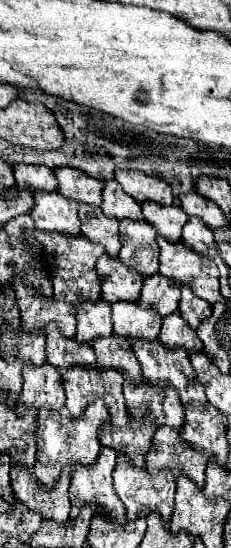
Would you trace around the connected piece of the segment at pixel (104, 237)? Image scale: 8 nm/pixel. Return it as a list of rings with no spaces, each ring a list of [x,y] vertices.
[[[80,205],[78,217],[82,221],[82,235],[92,243],[102,245],[106,249],[106,255],[118,257],[122,249],[122,243],[118,237],[118,221],[104,217],[100,207],[92,209],[88,205]]]

